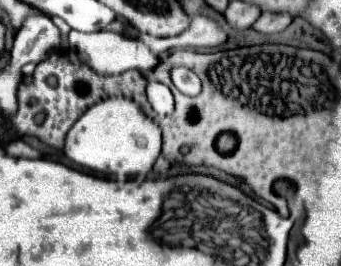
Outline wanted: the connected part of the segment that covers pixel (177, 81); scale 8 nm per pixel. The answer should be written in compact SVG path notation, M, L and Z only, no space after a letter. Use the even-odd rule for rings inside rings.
M187 67L171 69L171 79L173 79L173 85L185 95L199 95L199 91L201 91L199 77Z

